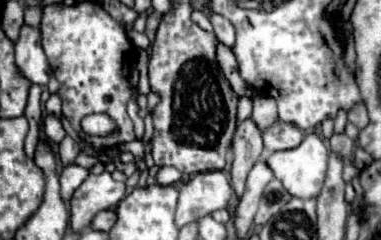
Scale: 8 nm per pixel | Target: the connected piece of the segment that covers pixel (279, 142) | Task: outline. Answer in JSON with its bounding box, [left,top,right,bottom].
[263,120,303,154]

